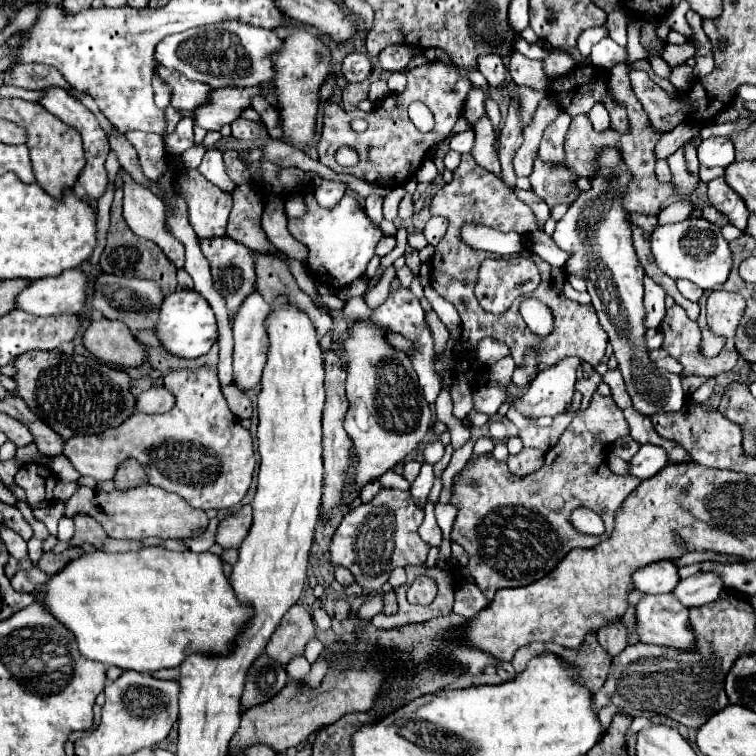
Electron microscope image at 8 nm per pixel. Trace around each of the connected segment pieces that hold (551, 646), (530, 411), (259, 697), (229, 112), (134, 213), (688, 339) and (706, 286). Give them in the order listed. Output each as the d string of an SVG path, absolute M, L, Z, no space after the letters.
M587 634L585 642L581 644L581 650L569 650L569 648L563 648L555 643L541 644L541 652L543 650L551 650L551 652L557 652L561 658L565 660L573 660L577 666L581 666L581 680L587 682L587 688L591 692L597 692L607 674L609 674L609 668L611 668L611 658L609 654L599 646L597 642L597 636L595 634Z
M565 358L553 368L547 368L535 376L527 394L515 402L515 408L523 416L557 416L571 408L577 368L581 358Z
M261 654L249 668L245 690L241 696L241 710L249 710L271 700L287 684L287 672L267 654Z
M259 86L213 90L211 102L195 110L195 124L209 132L219 132L225 124L235 122L241 116L241 112L251 106L255 96L263 96L263 90Z
M125 174L125 222L141 238L155 242L163 254L177 266L185 264L185 248L167 230L165 204L147 188L141 188Z
M673 304L673 306L667 310L667 314L665 314L663 322L661 322L661 332L665 332L665 344L663 344L663 348L665 348L675 360L679 360L679 362L685 366L683 376L687 376L687 374L717 376L717 374L721 374L721 372L729 372L729 370L735 366L737 358L739 358L739 354L737 354L737 350L735 350L735 344L733 344L733 336L727 336L723 350L721 350L715 358L705 358L703 354L699 354L701 330L699 330L697 322L693 322L693 320L687 318L685 310L683 310L679 304Z
M687 218L677 224L659 226L653 230L649 240L657 266L673 280L685 278L703 290L711 290L729 278L733 264L729 242L723 238L721 228L707 222L705 218Z

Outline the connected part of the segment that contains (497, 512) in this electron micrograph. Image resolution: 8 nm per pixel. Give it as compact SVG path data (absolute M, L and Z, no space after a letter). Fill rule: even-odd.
M595 392L589 408L575 414L559 442L545 454L545 464L539 470L519 478L509 472L507 464L497 462L491 454L481 454L453 478L449 504L457 506L457 518L451 542L461 545L471 556L467 568L487 600L493 600L501 588L541 580L573 548L593 548L609 538L619 506L641 484L639 478L613 474L607 466L605 448L627 434L629 424L621 408L611 396L605 398ZM469 480L477 480L477 486L471 486ZM579 506L601 510L607 526L603 536L585 536L571 526L569 516Z

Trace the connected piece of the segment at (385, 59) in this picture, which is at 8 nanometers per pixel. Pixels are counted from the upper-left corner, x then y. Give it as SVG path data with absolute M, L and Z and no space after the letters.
M387 46L381 54L379 54L379 62L385 70L395 72L395 70L405 70L409 66L409 62L417 56L417 52L411 46Z

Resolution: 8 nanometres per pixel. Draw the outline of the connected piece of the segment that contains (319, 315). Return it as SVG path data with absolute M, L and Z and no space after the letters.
M259 254L255 262L255 270L257 270L257 288L263 294L267 304L273 304L277 296L285 296L289 304L297 306L311 318L319 340L331 330L331 318L323 314L319 308L315 308L311 298L299 290L295 278L291 276L283 260Z

